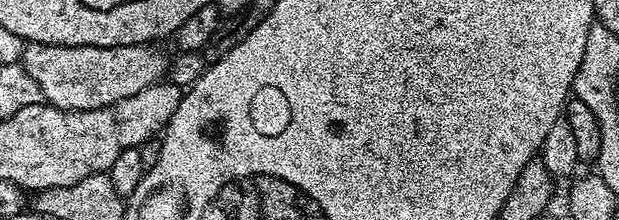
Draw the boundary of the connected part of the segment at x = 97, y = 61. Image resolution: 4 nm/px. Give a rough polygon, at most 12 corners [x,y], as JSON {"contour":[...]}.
{"contour":[[25,43],[24,73],[62,110],[161,83],[163,47]]}

